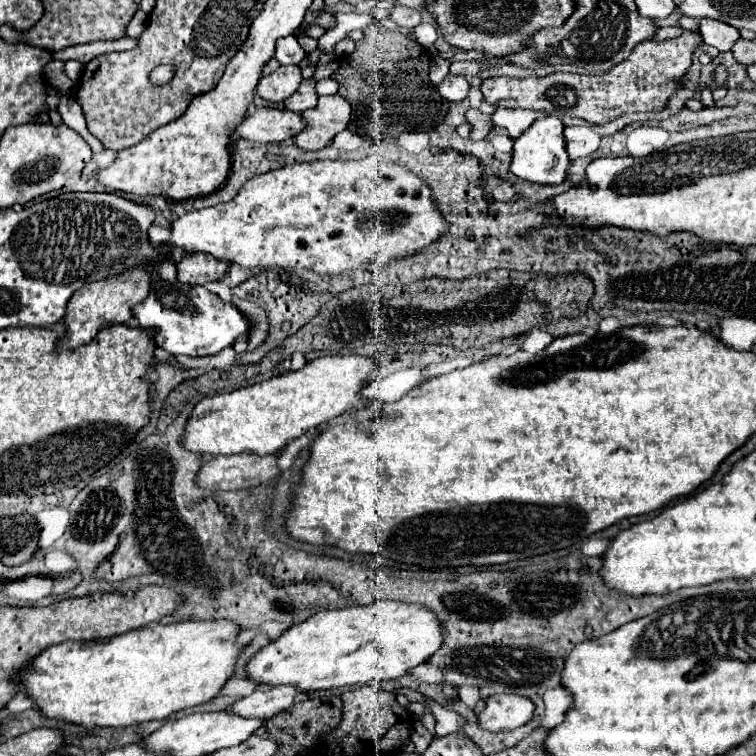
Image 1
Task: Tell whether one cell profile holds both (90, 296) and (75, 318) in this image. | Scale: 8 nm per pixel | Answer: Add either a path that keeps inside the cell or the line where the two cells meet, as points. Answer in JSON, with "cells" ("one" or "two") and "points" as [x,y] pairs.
{"cells":"one","points":[[75,309]]}

